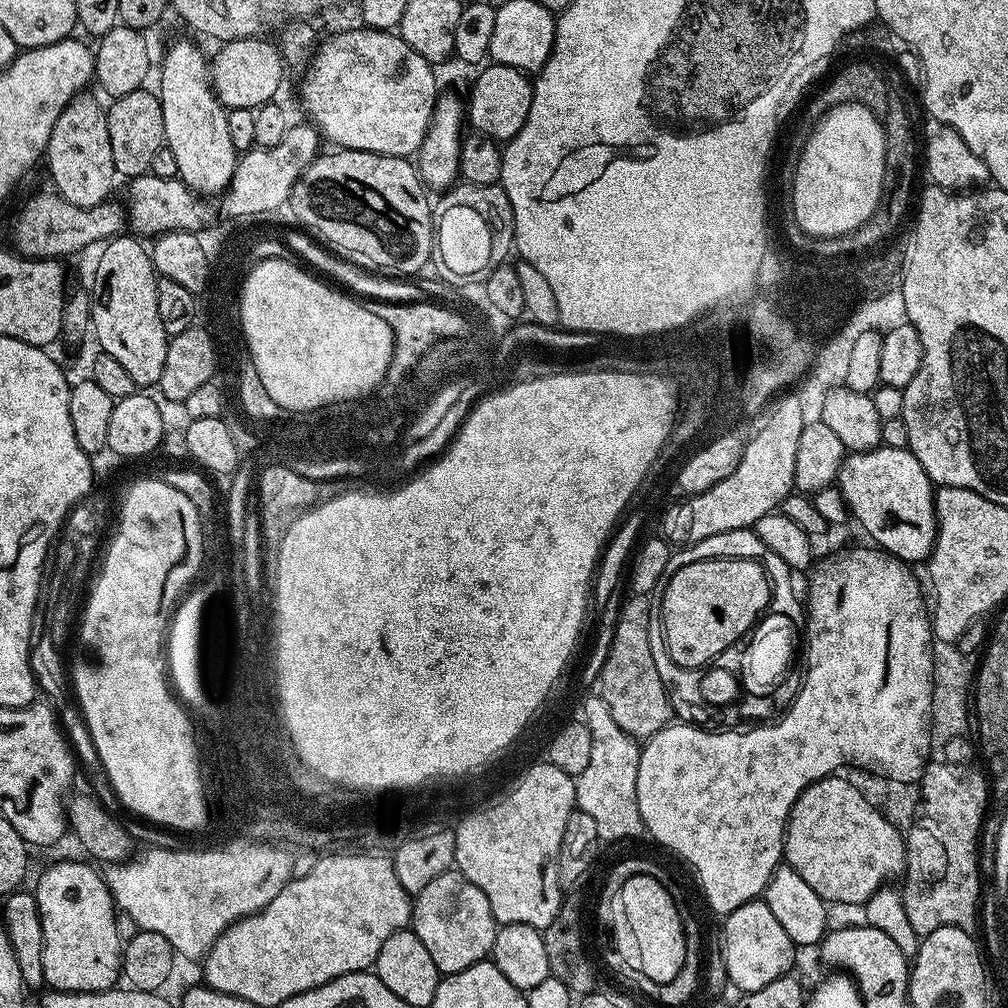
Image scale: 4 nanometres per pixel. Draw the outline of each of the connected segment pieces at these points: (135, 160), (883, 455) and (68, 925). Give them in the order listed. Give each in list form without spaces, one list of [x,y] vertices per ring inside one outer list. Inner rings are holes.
[[[142,87],[125,96],[115,97],[106,108],[110,151],[114,154],[114,166],[121,177],[149,175],[154,154],[158,154],[158,150],[165,147],[160,98],[155,91],[148,91],[147,87]]]
[[[907,448],[872,449],[871,452],[853,452],[840,465],[838,487],[842,498],[848,503],[853,521],[857,520],[868,531],[873,545],[879,546],[891,556],[905,562],[927,561],[936,545],[936,494],[932,479],[922,470],[922,462]]]
[[[60,860],[41,874],[34,887],[42,922],[44,983],[49,989],[97,992],[113,987],[122,976],[122,941],[118,938],[112,892],[103,875],[88,864],[80,860]]]

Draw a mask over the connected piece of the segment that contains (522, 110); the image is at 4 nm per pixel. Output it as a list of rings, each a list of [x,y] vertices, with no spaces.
[[[489,63],[481,67],[466,95],[466,120],[472,124],[477,133],[488,136],[497,142],[507,142],[522,130],[522,122],[526,122],[526,114],[530,114],[533,81],[529,73],[519,72],[514,66],[502,66]]]

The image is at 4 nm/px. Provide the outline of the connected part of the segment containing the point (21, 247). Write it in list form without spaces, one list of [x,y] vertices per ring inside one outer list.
[[[51,191],[48,192],[34,197],[33,200],[26,201],[24,209],[16,216],[16,225],[12,228],[12,240],[16,243],[14,248],[19,255],[29,260],[65,258],[64,256],[72,256],[75,252],[80,252],[83,248],[90,247],[91,244],[97,243],[96,245],[99,245],[101,242],[107,242],[112,237],[121,235],[125,231],[126,210],[121,203],[118,205],[114,204],[114,201],[108,200],[103,204],[87,209],[82,206],[74,206],[70,202],[63,200],[60,195],[53,194]]]

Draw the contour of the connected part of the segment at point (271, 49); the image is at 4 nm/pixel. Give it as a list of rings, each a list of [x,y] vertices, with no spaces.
[[[268,38],[250,40],[230,40],[219,45],[220,48],[210,60],[212,91],[220,99],[225,109],[261,108],[262,105],[275,101],[276,91],[284,80],[286,61],[281,49],[276,48]]]

